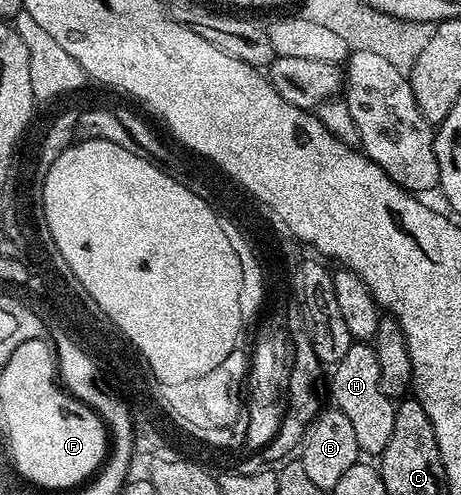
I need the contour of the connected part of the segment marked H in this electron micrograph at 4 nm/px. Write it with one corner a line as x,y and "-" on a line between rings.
351,342
348,353
344,353
344,357
340,357
340,361
333,364
331,373
328,375
328,383
330,379
330,399
333,406
340,413
344,413
344,417
348,417
348,421
352,424
352,429
356,432
356,445
359,452
366,457
381,456
382,451
388,445
388,441
392,441
392,425
394,424
394,408
395,400
389,399
384,393
384,389
380,389
380,361
376,361
376,353
370,343

